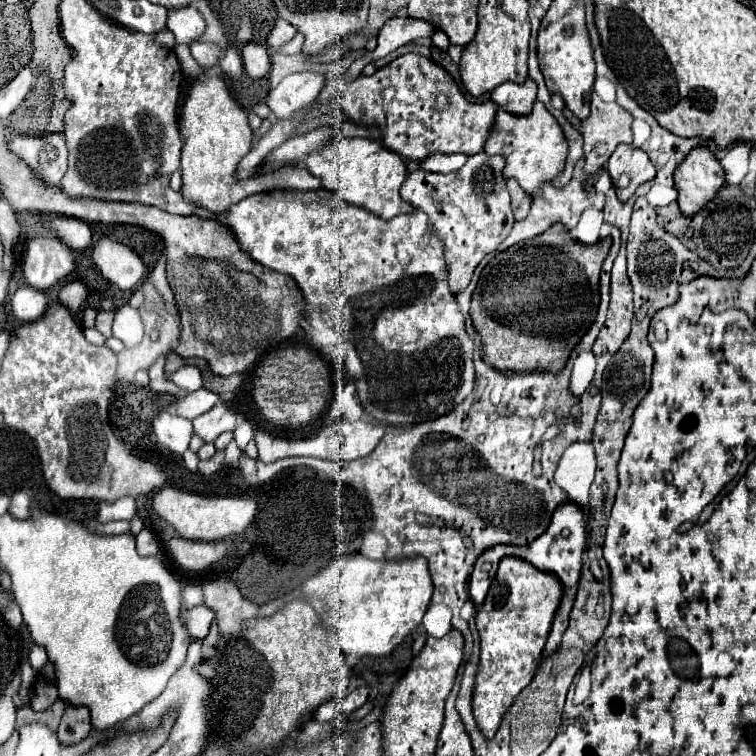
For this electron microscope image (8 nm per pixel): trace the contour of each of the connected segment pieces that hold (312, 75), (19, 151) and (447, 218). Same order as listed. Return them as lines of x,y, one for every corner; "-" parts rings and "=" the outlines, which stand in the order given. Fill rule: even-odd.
316,72
290,74
268,92
266,104
278,120
286,120
312,104
318,98
324,82
324,76
=
48,134
42,138
14,136
8,144
10,152
16,154
46,186
56,186
68,168
68,150
64,134
=
482,150
468,156
466,164
456,172
436,174
416,170
402,184
402,198
428,214
430,228
446,246
446,266
450,270
450,290
454,290
454,294
470,284
482,258
490,252
496,252
496,248
512,230
514,214
510,208
506,180
502,176
504,166
506,158
490,156

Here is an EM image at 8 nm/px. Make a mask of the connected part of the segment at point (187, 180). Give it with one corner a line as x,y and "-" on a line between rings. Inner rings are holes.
176,46
174,54
182,64
182,70
192,78
190,90
184,98
180,112
180,136
184,140
182,146
182,194
190,198
190,202
198,202
198,206
206,208
212,216
220,214
224,208
228,210
234,202
242,198
272,190
272,188
290,188
290,190
314,190
320,188
320,180
312,176
308,170
300,166
286,166
282,170
264,174
258,172
250,176
246,182
236,182
234,170
246,150
252,146
252,130
248,126
248,112
242,108
232,96
230,84
224,76
208,76
206,68
202,68
190,54
188,46

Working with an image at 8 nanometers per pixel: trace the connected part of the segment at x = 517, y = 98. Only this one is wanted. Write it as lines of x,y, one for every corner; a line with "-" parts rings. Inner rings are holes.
530,78
524,84
504,82
492,90
492,100
510,114
528,116
536,102
536,82

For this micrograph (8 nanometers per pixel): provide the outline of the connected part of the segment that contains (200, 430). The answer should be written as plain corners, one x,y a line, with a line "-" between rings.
218,402
210,412
192,420
194,432
204,442
214,442
222,432
234,432
238,428
238,414
232,412
224,402

